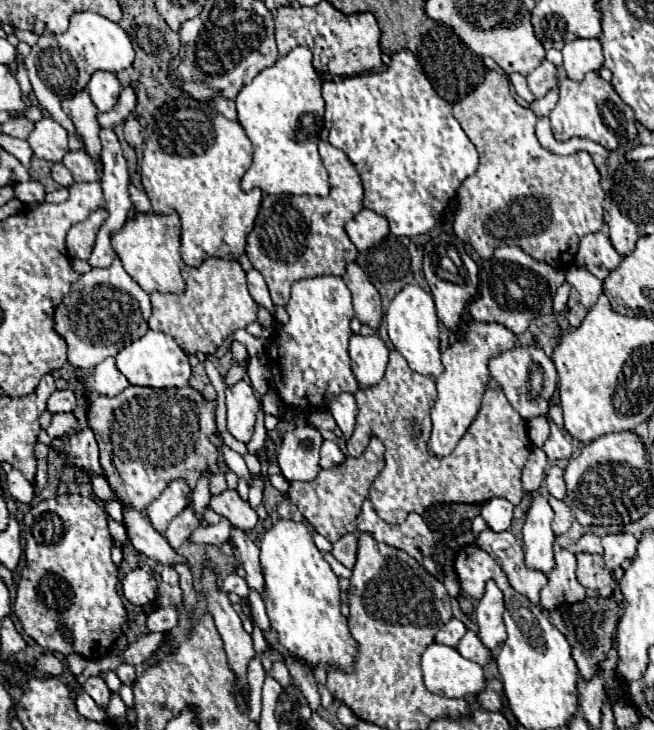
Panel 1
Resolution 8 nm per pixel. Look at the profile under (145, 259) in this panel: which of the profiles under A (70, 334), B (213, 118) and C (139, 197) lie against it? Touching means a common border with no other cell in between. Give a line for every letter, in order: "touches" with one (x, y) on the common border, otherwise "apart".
A: touches (130, 276)
B: touches (180, 229)
C: touches (143, 212)

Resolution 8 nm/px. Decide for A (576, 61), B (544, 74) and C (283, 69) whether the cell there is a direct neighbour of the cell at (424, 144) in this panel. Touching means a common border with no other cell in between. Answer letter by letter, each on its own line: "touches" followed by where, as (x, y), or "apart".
A: apart
B: apart
C: touches (323, 101)

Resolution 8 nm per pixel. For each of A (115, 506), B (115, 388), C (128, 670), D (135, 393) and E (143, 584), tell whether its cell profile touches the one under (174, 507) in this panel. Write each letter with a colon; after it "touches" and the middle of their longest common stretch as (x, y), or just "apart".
A: apart
B: apart
C: apart
D: touches (169, 484)
E: apart

